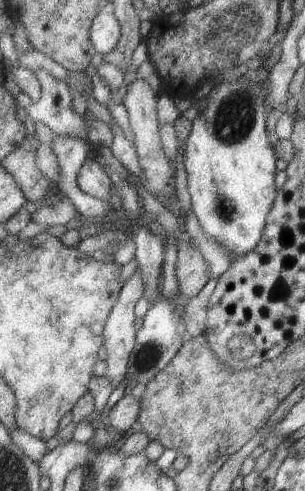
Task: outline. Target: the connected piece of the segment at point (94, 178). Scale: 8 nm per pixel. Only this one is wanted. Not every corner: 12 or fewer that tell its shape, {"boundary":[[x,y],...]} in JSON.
{"boundary":[[89,157],[77,169],[76,185],[109,201],[111,181]]}

